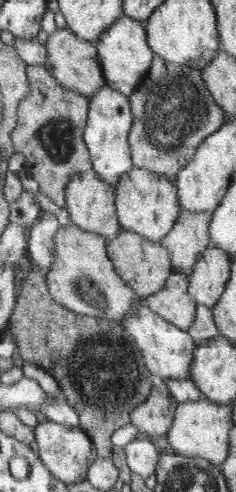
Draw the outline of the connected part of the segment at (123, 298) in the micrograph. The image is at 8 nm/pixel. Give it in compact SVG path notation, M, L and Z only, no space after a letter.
M71 223L61 226L55 236L55 257L51 270L46 273L46 284L54 300L75 313L123 321L131 310L146 300L116 271L115 263L107 252L107 238L84 231Z

